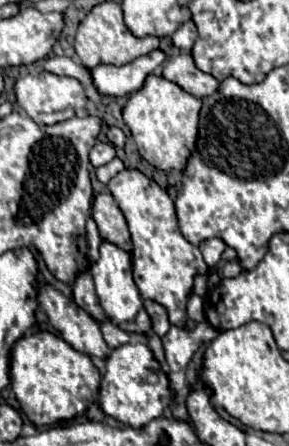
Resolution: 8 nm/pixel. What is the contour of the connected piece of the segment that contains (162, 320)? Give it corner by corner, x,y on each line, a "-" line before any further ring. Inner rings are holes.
143,299
143,303
145,303
145,309
147,309
147,313
149,313
151,321
153,321
153,331
155,331
159,337
163,337
163,335
169,331
169,327
171,327
165,307
159,305
157,301
151,301
151,299

